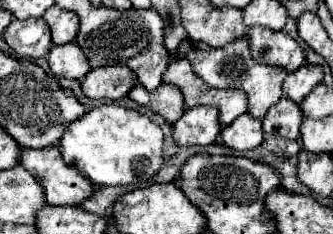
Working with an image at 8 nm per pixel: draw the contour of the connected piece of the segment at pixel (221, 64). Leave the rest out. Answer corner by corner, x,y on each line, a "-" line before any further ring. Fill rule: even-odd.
238,38
222,48
212,48
206,44
192,44
182,42
176,52
172,52
174,58
186,58
194,72
212,88
236,88
242,90
248,96
248,114
254,118
264,118
270,106
274,106
282,98
282,82
288,74
282,66
270,66
256,62
250,54
250,44
246,38

